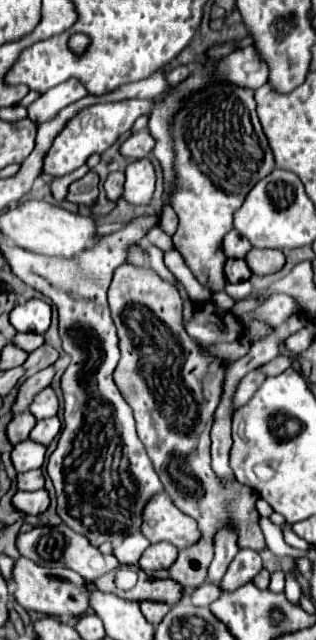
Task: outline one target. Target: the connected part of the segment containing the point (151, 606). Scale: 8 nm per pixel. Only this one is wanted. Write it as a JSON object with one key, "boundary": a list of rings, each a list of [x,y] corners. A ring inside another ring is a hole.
{"boundary":[[[140,602],[140,610],[144,614],[144,618],[150,622],[150,624],[158,624],[170,610],[168,604],[160,604],[160,602]]]}

